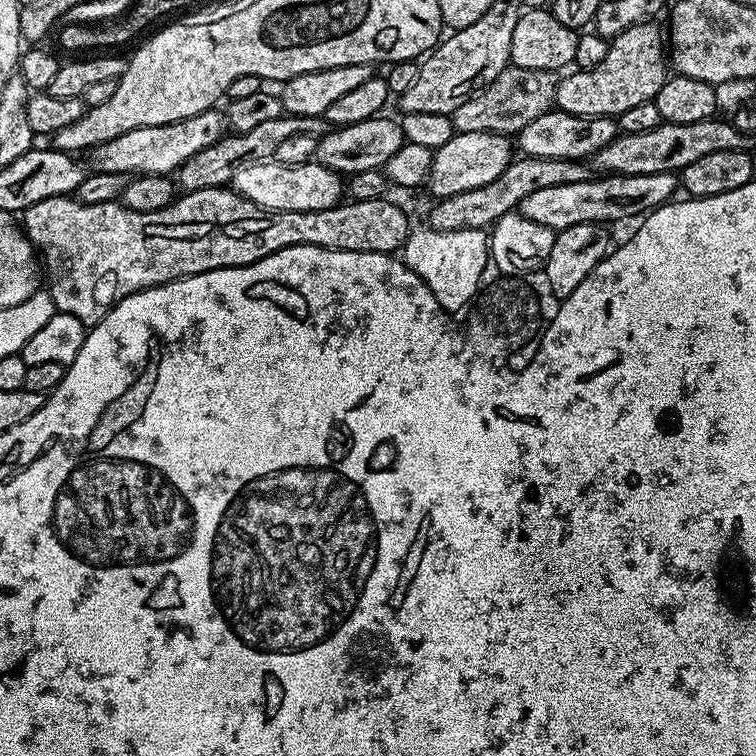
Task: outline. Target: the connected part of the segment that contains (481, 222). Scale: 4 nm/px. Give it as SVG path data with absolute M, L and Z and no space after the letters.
M521 155L513 159L512 163L506 166L506 170L502 170L502 174L494 178L494 182L486 182L486 186L478 186L474 190L462 190L462 194L437 199L432 213L426 220L438 231L466 230L467 228L488 230L507 212L519 209L526 194L534 194L534 190L543 190L545 186L570 186L574 182L589 179L589 176L589 165L579 160Z

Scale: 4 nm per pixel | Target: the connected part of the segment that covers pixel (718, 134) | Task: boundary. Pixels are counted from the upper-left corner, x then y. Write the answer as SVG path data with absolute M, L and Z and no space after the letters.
M713 118L702 122L686 122L685 124L659 124L654 130L646 130L646 134L618 134L602 150L598 150L590 158L593 169L603 170L617 176L637 176L638 174L662 174L663 172L679 173L686 166L691 166L697 158L705 154L715 154L718 150L748 150L753 146L751 135L739 132L732 125L731 119Z

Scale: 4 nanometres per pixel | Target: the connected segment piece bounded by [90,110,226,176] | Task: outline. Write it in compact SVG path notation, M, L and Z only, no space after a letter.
M209 110L179 120L173 124L162 126L142 126L134 130L126 130L118 138L110 138L110 142L102 142L91 149L91 167L97 172L122 172L125 174L147 174L162 176L175 173L190 154L198 154L198 150L206 150L206 146L214 146L226 134L226 116L223 111Z

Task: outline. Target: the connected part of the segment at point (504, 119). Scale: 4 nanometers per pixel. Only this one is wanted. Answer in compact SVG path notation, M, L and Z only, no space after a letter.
M510 64L494 82L470 97L452 112L452 126L462 133L502 133L507 136L518 134L534 122L534 119L551 111L555 105L556 90L560 81L559 73L552 71L525 70Z

